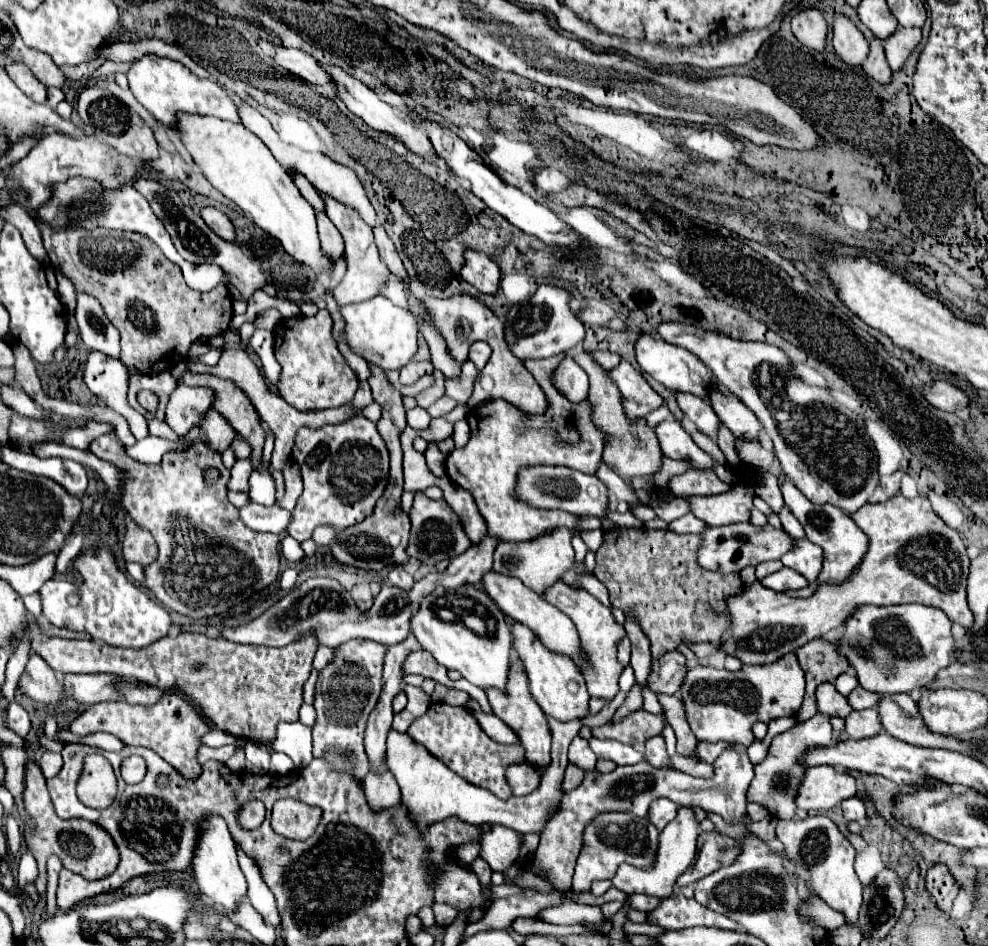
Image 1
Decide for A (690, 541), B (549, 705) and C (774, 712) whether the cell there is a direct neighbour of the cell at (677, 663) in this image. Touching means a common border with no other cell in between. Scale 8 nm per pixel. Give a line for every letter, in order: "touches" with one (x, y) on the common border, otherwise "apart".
A: touches (664, 654)
B: apart
C: touches (683, 682)

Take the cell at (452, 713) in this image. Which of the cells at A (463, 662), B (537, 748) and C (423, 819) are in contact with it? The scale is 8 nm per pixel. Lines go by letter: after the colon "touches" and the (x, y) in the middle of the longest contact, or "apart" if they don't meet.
A: apart
B: touches (523, 749)
C: touches (454, 771)

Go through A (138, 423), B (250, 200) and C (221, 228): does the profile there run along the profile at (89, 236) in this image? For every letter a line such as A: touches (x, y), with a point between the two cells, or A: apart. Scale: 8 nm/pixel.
A: touches (123, 363)
B: apart
C: apart

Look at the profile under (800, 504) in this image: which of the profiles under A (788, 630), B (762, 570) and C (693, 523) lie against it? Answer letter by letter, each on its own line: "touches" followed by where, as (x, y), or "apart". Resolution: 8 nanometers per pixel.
A: touches (851, 572)
B: apart
C: apart

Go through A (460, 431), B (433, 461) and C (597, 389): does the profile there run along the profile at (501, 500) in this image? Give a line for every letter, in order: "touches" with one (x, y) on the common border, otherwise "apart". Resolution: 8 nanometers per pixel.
A: touches (469, 435)
B: touches (444, 466)
C: touches (598, 427)

